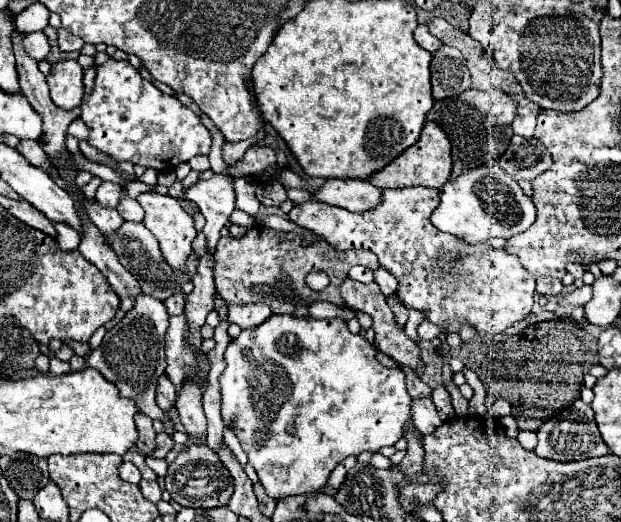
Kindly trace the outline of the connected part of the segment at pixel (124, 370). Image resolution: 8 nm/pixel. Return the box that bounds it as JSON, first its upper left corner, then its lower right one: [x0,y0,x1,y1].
[89,294,175,436]

